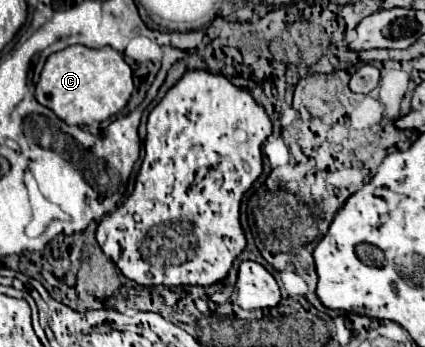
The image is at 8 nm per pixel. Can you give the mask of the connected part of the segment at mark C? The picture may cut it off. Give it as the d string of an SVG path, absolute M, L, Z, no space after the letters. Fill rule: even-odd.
M76 44L54 52L46 60L40 82L36 84L36 100L50 108L66 124L90 126L92 122L108 120L120 112L126 106L132 90L132 70L120 52L110 46L94 50Z

